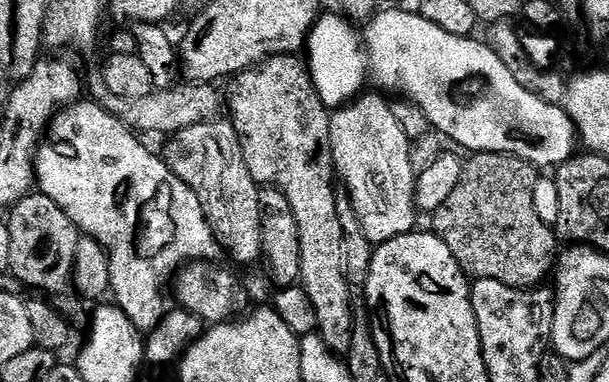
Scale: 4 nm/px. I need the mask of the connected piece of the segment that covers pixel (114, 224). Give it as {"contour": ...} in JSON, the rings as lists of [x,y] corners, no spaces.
{"contour":[[[96,101],[85,102],[70,103],[49,124],[49,130],[45,138],[42,139],[41,146],[37,149],[35,176],[37,175],[37,183],[41,186],[38,188],[40,194],[51,197],[51,201],[55,201],[55,205],[59,205],[59,209],[63,209],[63,213],[67,213],[67,217],[71,217],[71,221],[76,225],[78,232],[82,236],[99,241],[99,245],[103,245],[103,249],[109,254],[109,264],[111,265],[111,281],[109,285],[112,302],[129,318],[131,325],[135,325],[137,332],[148,333],[155,329],[155,325],[159,325],[159,321],[165,315],[167,310],[165,286],[168,283],[170,286],[174,282],[175,273],[180,271],[187,263],[216,260],[218,258],[216,255],[220,256],[222,254],[221,245],[217,242],[217,236],[214,235],[213,228],[209,226],[209,218],[205,215],[205,210],[199,201],[199,197],[187,184],[179,181],[179,177],[175,177],[175,173],[167,166],[164,158],[158,152],[156,155],[155,152],[148,151],[137,140],[140,138],[130,128],[126,127],[117,116],[112,115],[110,111],[106,111],[100,103]]]}

